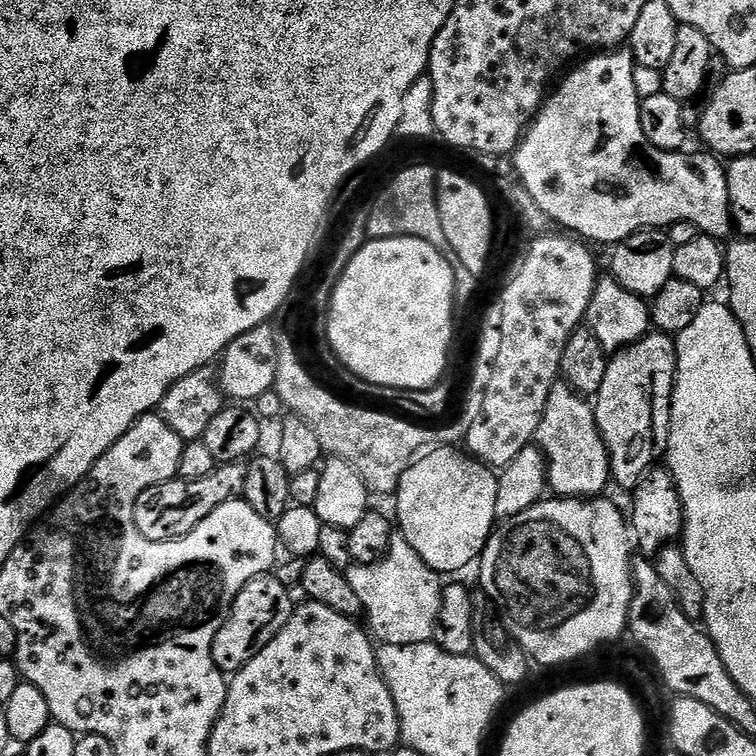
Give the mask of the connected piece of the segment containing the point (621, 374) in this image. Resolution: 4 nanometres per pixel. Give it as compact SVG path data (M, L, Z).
M655 330L649 331L647 336L642 337L638 342L634 342L630 346L626 346L620 351L611 353L608 365L606 366L606 379L602 382L602 390L598 390L598 394L594 398L594 407L596 410L596 421L598 422L598 430L602 434L602 438L606 442L606 450L610 460L610 470L612 471L612 480L620 483L627 490L635 489L640 479L646 473L651 472L657 462L665 459L668 450L668 439L670 438L670 422L672 421L672 391L676 385L676 342L673 337L668 336L664 332Z

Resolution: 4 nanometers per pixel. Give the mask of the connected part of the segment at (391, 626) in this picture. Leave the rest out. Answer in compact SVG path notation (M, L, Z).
M393 535L390 550L382 559L373 564L353 563L347 569L346 575L354 594L358 594L358 602L364 607L363 619L368 619L366 628L380 644L390 646L414 646L429 643L436 634L436 619L440 609L440 594L442 591L441 573L435 572L431 566L406 542L402 535Z

